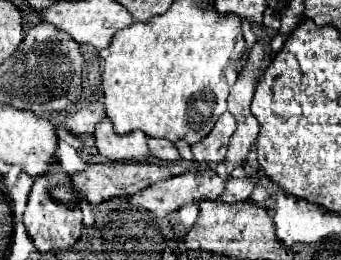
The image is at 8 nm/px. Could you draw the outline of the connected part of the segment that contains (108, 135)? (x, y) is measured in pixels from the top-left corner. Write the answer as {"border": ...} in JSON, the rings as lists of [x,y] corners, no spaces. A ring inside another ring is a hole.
{"border":[[[106,117],[102,123],[98,123],[94,139],[98,153],[110,161],[146,161],[150,153],[146,135],[142,135],[142,131],[132,131],[130,135],[114,135],[114,125]]]}

